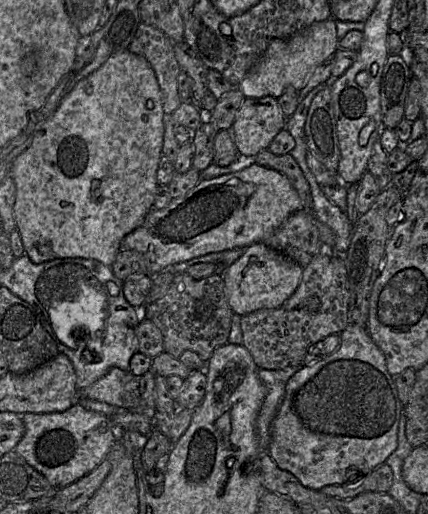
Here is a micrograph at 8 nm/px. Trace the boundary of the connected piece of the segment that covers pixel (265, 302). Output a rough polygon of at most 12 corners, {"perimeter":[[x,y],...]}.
{"perimeter":[[263,242],[223,272],[232,311],[277,309],[303,267]]}

